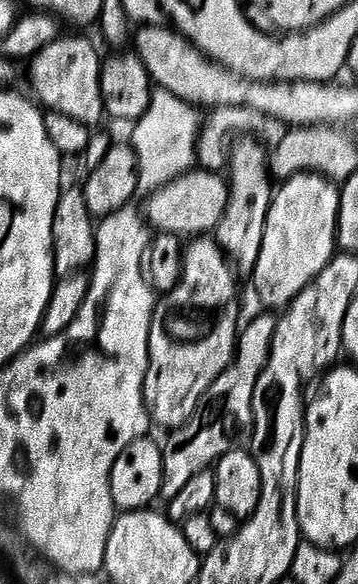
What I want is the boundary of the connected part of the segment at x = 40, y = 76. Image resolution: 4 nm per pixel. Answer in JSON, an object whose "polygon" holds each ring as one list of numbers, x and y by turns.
{"polygon":[[62,35,28,61,33,96,51,113,68,115,80,123,97,127,106,112,100,87,102,62,97,47,88,38]]}

